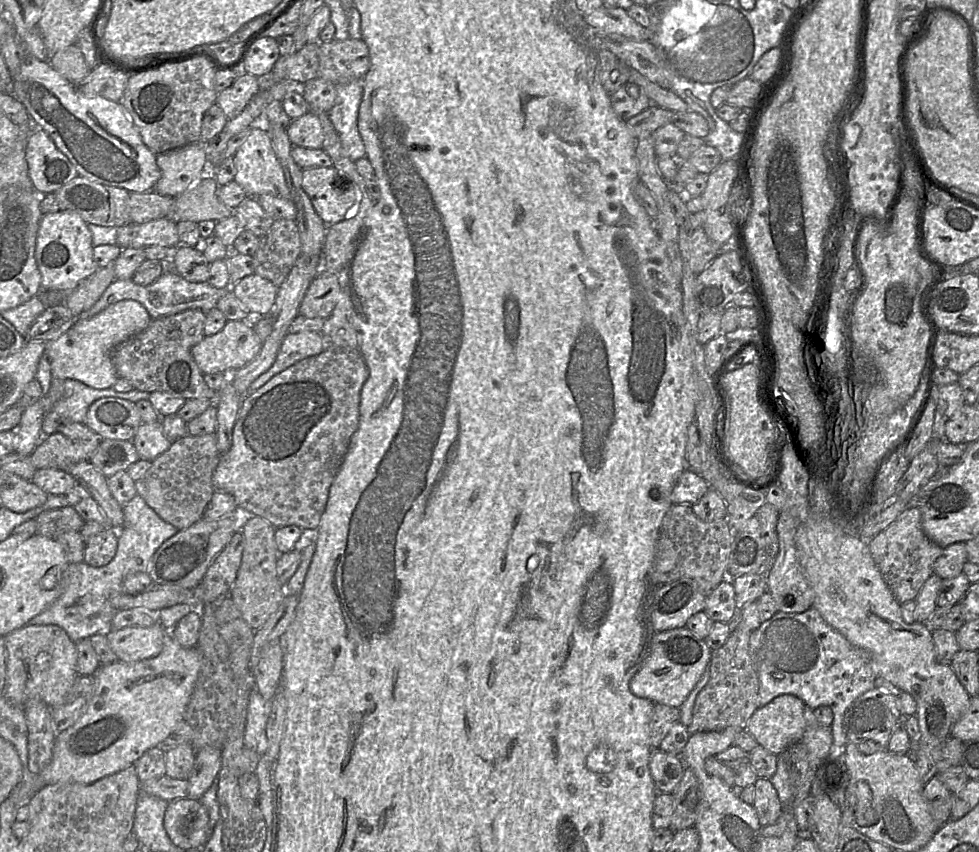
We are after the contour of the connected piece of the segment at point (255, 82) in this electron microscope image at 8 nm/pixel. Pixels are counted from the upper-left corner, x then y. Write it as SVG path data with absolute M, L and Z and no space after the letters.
M243 74L229 88L217 95L217 104L225 113L228 120L238 116L250 100L260 90L260 79L251 74Z

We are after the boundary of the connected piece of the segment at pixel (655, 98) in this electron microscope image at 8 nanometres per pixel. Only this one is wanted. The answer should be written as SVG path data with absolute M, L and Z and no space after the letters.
M631 68L629 81L637 84L650 98L653 105L657 105L674 112L690 111L687 103L670 89L652 82L636 69Z

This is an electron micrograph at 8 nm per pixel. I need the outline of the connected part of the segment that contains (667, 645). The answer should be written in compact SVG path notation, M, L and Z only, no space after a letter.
M686 627L648 632L651 632L648 655L630 680L630 690L654 704L679 708L705 673L712 650Z

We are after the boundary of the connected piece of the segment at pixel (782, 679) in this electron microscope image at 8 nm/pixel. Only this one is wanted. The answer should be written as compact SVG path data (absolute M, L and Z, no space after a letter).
M813 607L802 613L777 612L752 631L749 647L759 679L758 708L765 706L780 695L790 694L798 697L806 707L812 710L819 706L828 706L831 709L833 713L832 751L823 758L822 763L816 768L818 769L818 781L824 791L836 802L843 785L843 768L838 754L842 755L844 747L848 743L843 729L843 717L847 708L856 698L875 687L874 681L878 676L872 667L872 654L865 649L853 646L841 633L828 625Z

